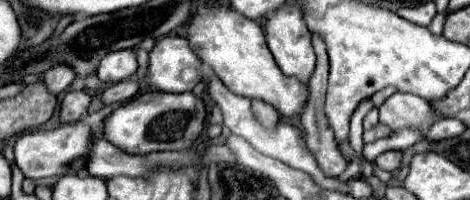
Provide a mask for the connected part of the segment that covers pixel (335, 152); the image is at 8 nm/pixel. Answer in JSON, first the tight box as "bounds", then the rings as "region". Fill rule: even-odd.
{"bounds":[301,36,347,176],"region":[[[313,36],[313,48],[315,48],[315,54],[317,54],[317,68],[309,80],[309,96],[307,96],[307,102],[301,110],[301,126],[305,130],[305,138],[307,138],[307,146],[309,150],[313,152],[313,156],[317,158],[321,170],[327,174],[327,176],[341,176],[347,168],[347,162],[345,158],[341,156],[339,152],[339,146],[333,138],[333,132],[331,132],[331,126],[327,124],[327,116],[325,116],[325,90],[327,90],[327,76],[329,76],[329,60],[327,60],[327,50],[325,50],[325,44],[323,40],[319,40],[319,36]]]}

